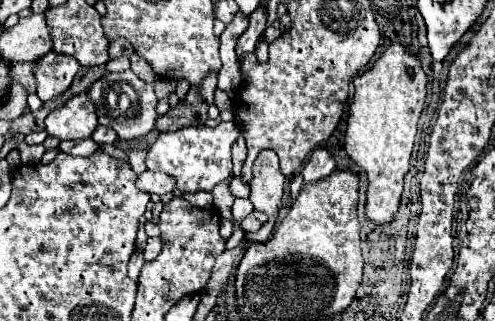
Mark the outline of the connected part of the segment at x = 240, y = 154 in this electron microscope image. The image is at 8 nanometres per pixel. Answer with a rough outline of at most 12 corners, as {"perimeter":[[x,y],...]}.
{"perimeter":[[240,136],[232,146],[234,176],[240,176],[246,160],[246,142]]}

